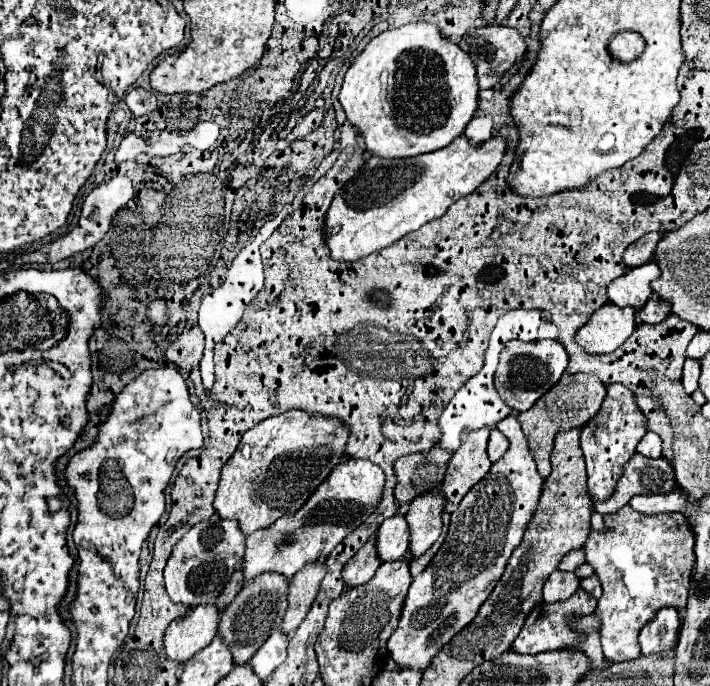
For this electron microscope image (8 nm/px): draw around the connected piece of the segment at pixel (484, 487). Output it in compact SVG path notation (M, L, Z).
M510 414L510 418L498 424L498 430L508 438L510 448L462 498L452 512L442 548L430 566L414 578L408 590L398 628L388 640L388 652L400 668L426 670L426 664L438 654L438 648L474 620L478 608L500 580L510 554L522 542L528 522L536 512L544 480L536 470L520 422Z

